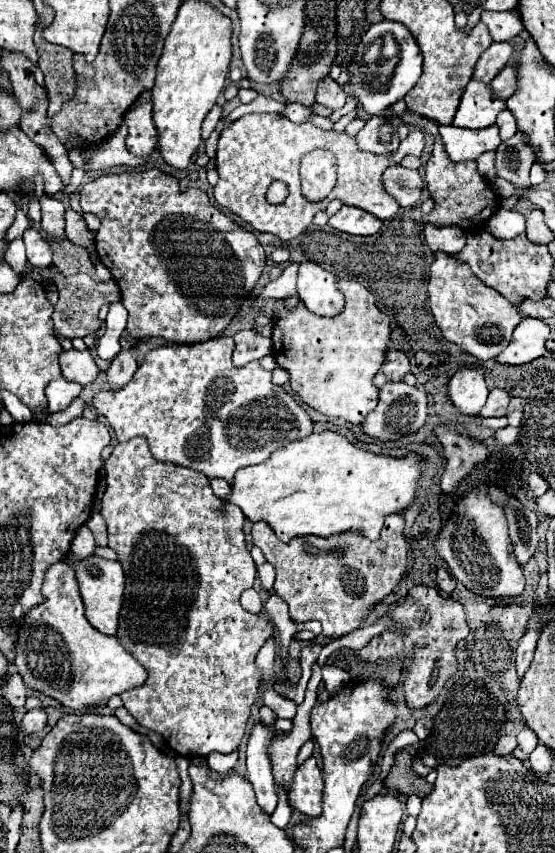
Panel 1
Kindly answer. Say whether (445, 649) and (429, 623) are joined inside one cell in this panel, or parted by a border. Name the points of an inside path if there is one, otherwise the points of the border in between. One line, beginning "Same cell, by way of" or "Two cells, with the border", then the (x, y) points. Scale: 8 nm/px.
Same cell, by way of (439, 633)

